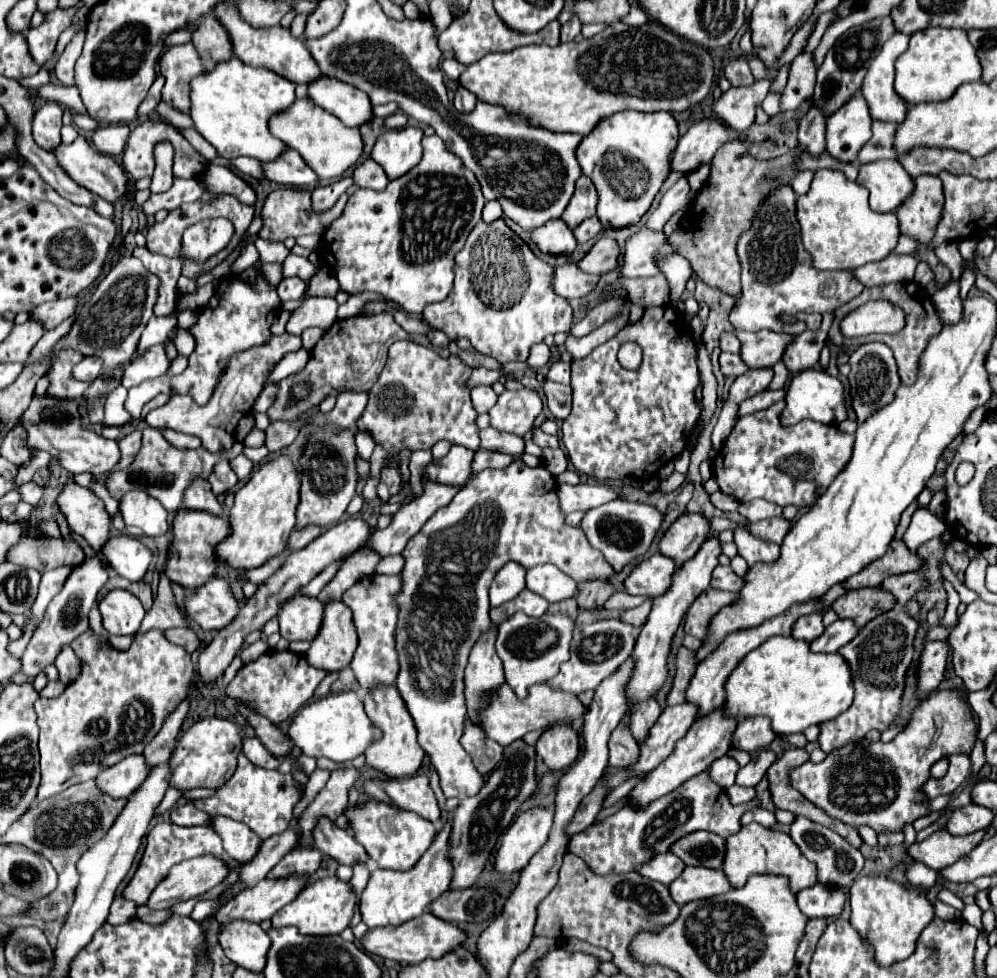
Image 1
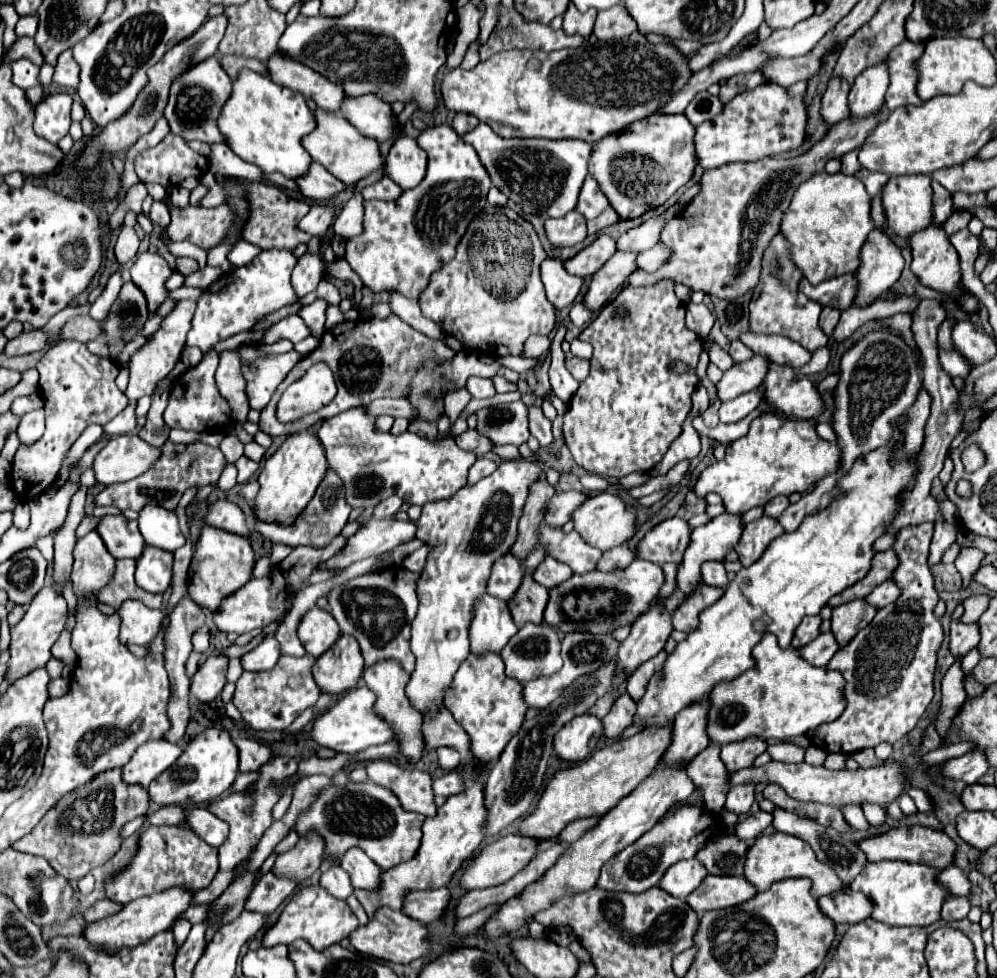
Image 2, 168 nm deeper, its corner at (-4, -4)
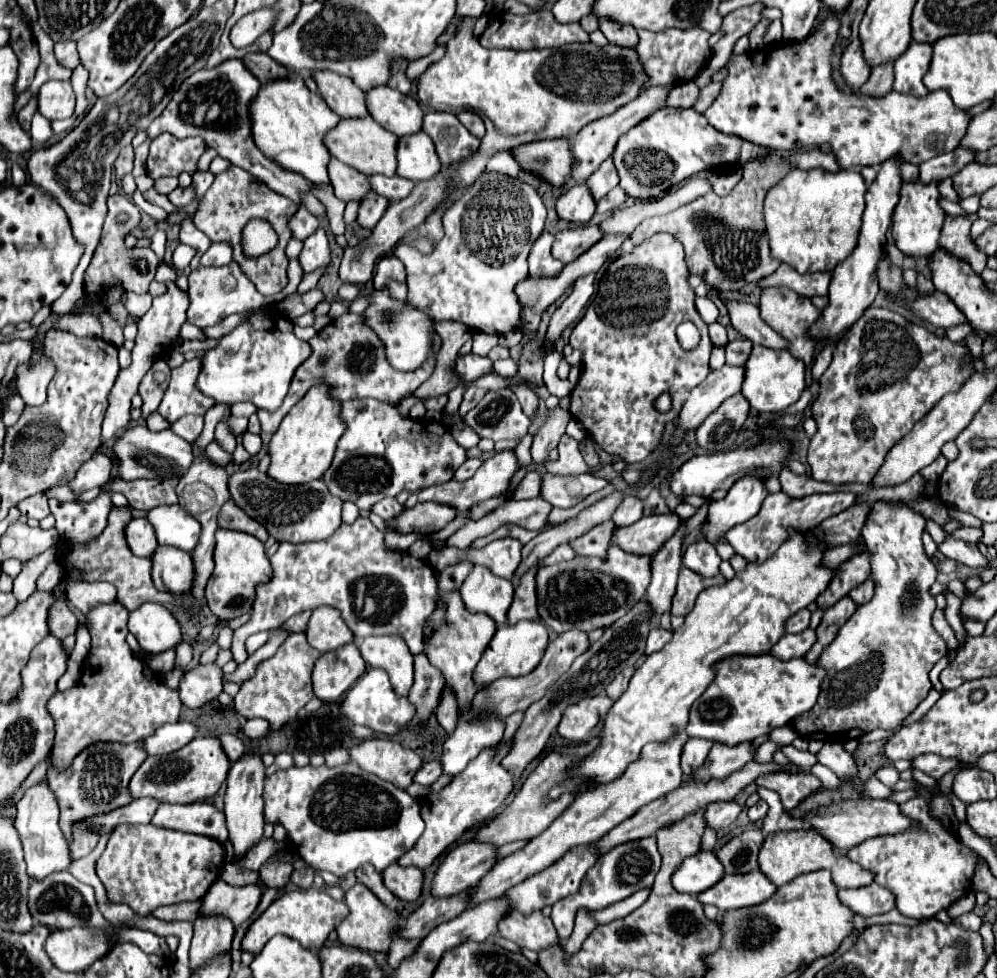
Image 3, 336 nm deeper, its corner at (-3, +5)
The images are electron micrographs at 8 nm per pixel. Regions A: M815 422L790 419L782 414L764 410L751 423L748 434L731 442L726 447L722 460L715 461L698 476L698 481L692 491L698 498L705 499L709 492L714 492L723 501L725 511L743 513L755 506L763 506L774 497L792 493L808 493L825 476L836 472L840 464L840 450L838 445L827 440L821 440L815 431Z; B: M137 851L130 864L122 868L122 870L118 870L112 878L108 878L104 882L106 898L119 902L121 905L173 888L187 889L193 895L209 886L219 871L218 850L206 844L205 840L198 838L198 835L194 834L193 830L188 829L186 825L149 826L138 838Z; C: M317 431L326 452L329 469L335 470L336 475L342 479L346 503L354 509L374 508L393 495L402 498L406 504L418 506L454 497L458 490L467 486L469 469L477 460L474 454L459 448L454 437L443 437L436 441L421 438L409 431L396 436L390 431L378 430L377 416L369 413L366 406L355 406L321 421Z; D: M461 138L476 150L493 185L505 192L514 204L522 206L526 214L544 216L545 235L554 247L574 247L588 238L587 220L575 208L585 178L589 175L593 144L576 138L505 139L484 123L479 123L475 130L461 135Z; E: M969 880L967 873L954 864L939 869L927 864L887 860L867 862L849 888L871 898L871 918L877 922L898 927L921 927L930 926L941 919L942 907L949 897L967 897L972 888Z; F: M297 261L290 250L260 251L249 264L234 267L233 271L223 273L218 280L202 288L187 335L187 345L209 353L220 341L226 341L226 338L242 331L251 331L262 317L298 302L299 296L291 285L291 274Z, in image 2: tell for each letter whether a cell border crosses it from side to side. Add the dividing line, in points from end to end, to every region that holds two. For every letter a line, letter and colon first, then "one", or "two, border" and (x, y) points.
A: one
B: one
C: one
D: two, border (574, 209), (562, 217), (547, 217), (545, 219)
E: two, border (942, 869), (937, 875), (937, 879), (953, 895)
F: one

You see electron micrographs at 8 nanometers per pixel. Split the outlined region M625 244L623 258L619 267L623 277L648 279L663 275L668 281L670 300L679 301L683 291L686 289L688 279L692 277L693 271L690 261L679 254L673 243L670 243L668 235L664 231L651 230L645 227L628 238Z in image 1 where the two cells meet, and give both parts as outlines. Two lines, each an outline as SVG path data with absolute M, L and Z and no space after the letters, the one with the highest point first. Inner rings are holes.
M647 227L628 238L625 244L619 270L623 277L630 279L648 279L663 275L658 259L679 254L664 231Z
M680 254L658 259L660 270L663 277L667 278L669 285L669 294L673 301L679 301L683 291L686 289L688 279L692 277L693 271L690 261Z

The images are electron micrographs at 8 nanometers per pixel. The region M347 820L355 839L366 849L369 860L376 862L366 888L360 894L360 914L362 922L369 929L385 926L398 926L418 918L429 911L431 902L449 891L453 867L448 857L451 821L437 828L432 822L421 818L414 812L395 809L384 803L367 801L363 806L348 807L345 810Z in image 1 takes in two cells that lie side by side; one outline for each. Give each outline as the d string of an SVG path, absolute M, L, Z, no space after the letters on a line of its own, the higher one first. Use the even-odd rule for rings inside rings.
M367 801L363 806L348 807L347 820L355 839L366 849L369 860L376 862L375 868L406 871L414 868L418 859L430 848L439 829L432 822L414 812L395 809L384 803Z
M451 821L438 828L438 835L430 848L418 859L414 868L406 871L394 871L372 868L366 888L360 894L360 914L362 922L369 929L385 926L398 926L418 918L429 911L431 902L449 891L453 867L448 857Z

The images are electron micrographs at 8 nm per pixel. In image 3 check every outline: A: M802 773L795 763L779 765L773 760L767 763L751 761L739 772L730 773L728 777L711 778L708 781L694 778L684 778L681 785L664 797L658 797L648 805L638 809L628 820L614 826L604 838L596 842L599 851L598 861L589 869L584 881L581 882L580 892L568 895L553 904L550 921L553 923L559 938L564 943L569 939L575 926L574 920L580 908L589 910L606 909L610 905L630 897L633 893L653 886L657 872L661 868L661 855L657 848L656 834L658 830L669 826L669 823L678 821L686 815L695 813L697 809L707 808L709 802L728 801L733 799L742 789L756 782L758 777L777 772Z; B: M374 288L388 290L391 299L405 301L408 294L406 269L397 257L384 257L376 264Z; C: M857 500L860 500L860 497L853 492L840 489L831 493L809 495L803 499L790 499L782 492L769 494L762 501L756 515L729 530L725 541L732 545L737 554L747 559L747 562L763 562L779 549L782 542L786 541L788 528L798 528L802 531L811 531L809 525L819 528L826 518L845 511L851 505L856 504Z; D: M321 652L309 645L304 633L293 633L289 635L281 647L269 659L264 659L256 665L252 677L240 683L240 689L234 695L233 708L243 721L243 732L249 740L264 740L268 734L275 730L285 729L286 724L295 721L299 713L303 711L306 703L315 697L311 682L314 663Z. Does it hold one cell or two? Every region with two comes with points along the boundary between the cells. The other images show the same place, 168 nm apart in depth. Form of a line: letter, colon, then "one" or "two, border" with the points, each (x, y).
A: two, border (655, 836), (651, 835), (627, 840), (614, 845), (599, 855)
B: one
C: one
D: two, border (245, 720), (253, 717), (264, 718), (273, 730)

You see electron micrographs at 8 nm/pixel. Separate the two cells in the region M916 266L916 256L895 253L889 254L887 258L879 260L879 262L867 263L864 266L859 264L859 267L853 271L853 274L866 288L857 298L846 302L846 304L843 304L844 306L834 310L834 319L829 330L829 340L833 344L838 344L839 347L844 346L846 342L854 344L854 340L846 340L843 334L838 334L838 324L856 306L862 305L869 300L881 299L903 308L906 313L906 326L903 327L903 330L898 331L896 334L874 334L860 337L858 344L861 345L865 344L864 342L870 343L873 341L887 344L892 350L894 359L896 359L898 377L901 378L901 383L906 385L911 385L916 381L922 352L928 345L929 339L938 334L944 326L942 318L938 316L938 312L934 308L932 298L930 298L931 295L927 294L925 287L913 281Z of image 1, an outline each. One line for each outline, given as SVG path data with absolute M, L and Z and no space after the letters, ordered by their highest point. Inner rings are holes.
M889 254L879 262L867 263L853 271L854 277L867 287L880 287L894 282L913 281L917 257L912 255Z
M915 281L894 282L880 287L867 287L857 298L846 302L846 304L843 304L844 306L840 306L834 310L834 319L829 330L829 340L833 344L838 344L839 347L844 346L846 342L848 342L848 344L854 344L854 340L846 340L843 334L838 334L838 324L840 324L845 315L849 314L856 306L876 299L886 300L892 302L894 305L900 306L906 313L906 326L903 327L903 330L898 331L896 334L874 334L860 337L858 344L861 345L865 344L864 342L870 343L873 341L887 344L892 350L894 359L896 359L898 377L901 378L901 383L911 385L916 381L920 357L926 345L928 345L929 339L938 334L944 326L944 322L942 322L942 318L938 316L938 312L936 308L934 308L932 298L930 297L931 295L927 294L925 287L920 286L920 284Z

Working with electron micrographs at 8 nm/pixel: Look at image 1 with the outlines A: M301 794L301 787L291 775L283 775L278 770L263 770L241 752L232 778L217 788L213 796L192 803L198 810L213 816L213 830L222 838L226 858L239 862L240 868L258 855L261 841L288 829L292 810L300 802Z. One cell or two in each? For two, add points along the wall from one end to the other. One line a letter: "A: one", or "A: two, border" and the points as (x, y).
A: two, border (213, 817), (215, 815), (224, 815), (241, 821), (261, 840)

